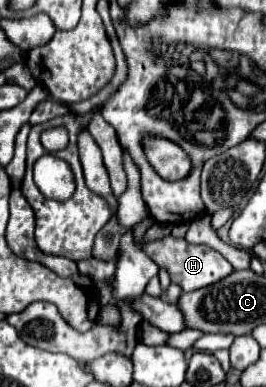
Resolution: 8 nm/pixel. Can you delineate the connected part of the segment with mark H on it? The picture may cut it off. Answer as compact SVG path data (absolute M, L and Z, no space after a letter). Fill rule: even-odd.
M166 237L162 241L152 241L142 245L142 249L146 253L150 253L150 257L160 263L160 267L166 267L170 271L170 277L174 283L178 283L182 287L182 291L196 291L202 287L208 287L224 277L228 277L234 267L222 257L222 253L218 253L216 249L208 247L208 245L190 245L186 243L186 239L176 239L176 237Z

